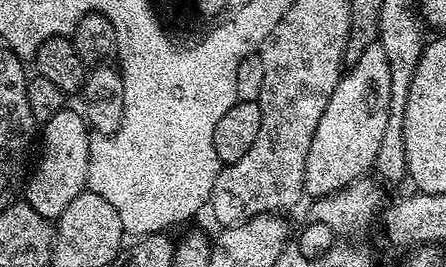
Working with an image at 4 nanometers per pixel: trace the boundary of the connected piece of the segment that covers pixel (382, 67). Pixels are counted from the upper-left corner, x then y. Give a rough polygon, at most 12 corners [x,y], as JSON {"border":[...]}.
{"border":[[380,44],[340,76],[305,161],[308,197],[374,169],[389,122]]}

